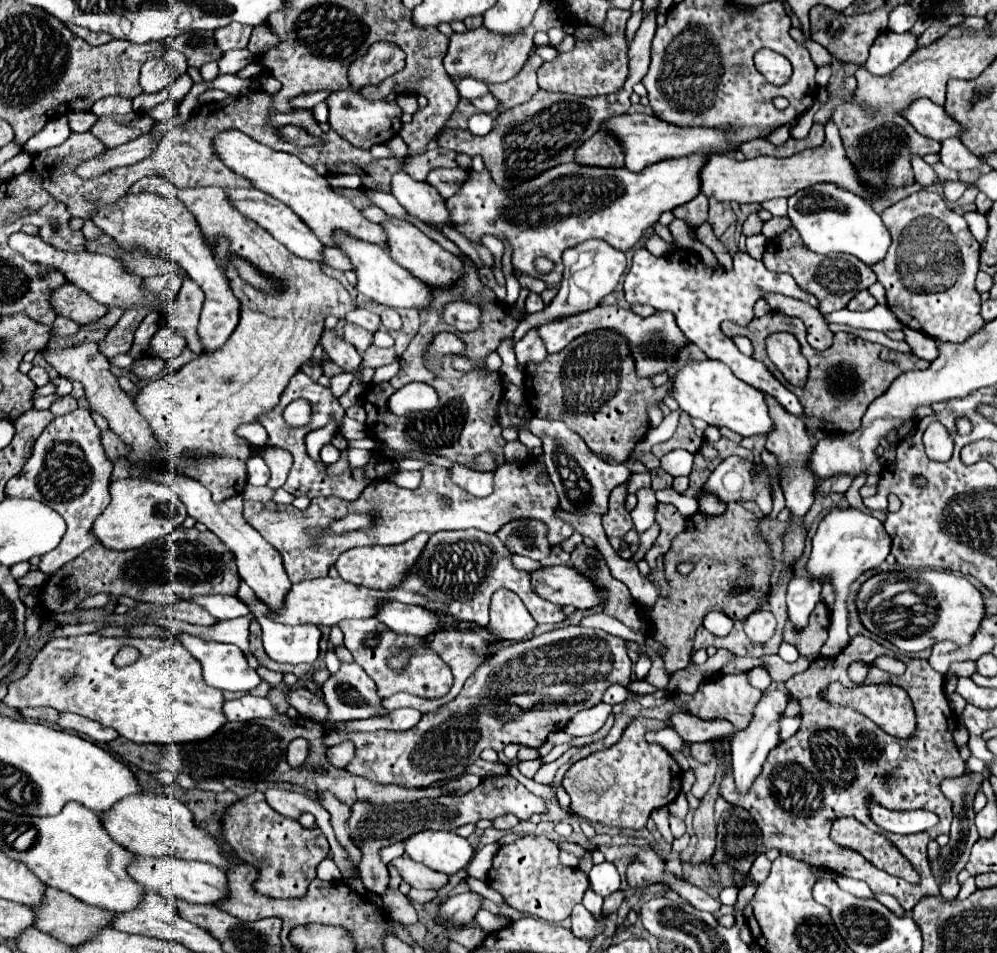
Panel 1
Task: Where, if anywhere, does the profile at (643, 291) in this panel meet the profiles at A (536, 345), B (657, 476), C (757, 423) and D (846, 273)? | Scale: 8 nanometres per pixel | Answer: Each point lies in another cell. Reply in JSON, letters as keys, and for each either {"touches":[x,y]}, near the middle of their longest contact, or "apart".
{"A":"apart","B":"apart","C":{"touches":[736,375]},"D":{"touches":[793,279]}}

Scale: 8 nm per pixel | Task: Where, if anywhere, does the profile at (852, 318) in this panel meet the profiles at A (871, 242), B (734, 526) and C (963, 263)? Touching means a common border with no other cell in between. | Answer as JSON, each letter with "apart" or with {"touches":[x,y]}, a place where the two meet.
{"A":"apart","B":"apart","C":{"touches":[895,316]}}

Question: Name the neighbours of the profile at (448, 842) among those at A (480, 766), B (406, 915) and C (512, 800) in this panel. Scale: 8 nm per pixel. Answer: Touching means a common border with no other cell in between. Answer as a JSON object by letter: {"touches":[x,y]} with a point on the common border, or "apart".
{"A":"apart","B":"apart","C":{"touches":[428,829]}}

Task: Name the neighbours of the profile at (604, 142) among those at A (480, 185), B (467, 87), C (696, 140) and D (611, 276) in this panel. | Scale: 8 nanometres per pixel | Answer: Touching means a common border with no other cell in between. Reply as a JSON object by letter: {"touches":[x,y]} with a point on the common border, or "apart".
{"A":{"touches":[596,166]},"B":"apart","C":{"touches":[617,141]},"D":"apart"}

